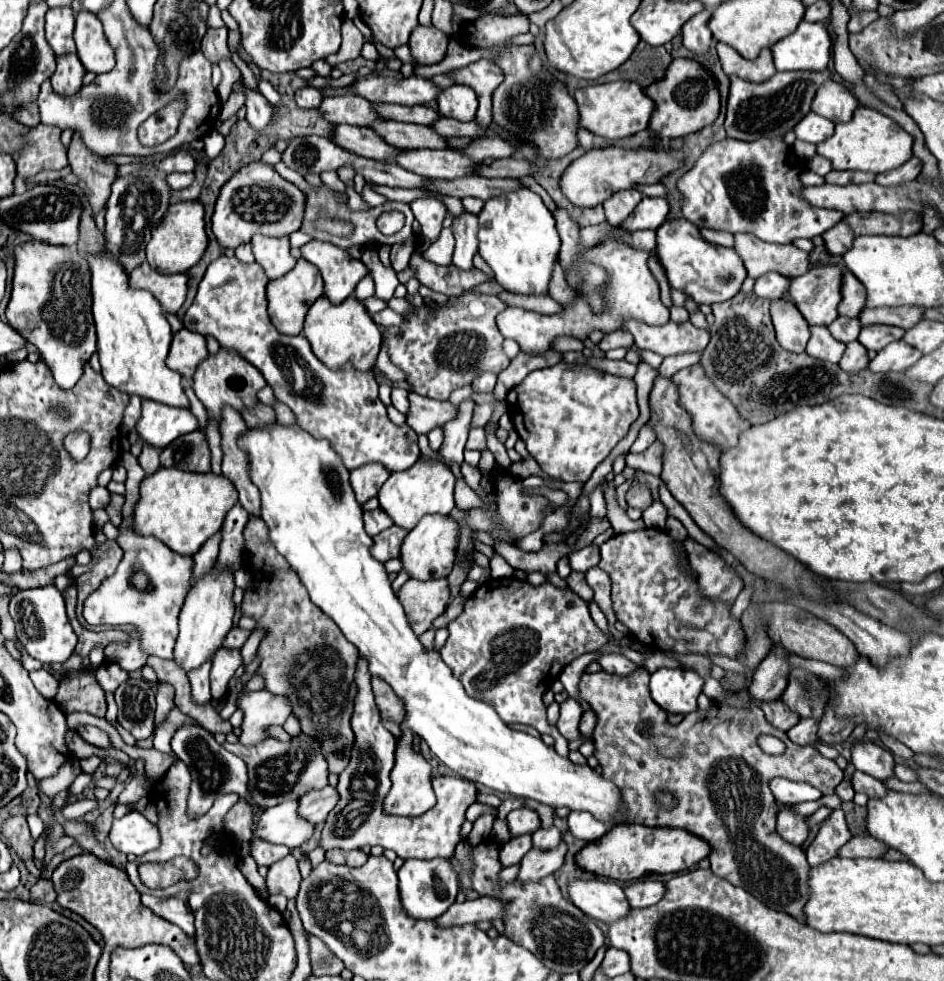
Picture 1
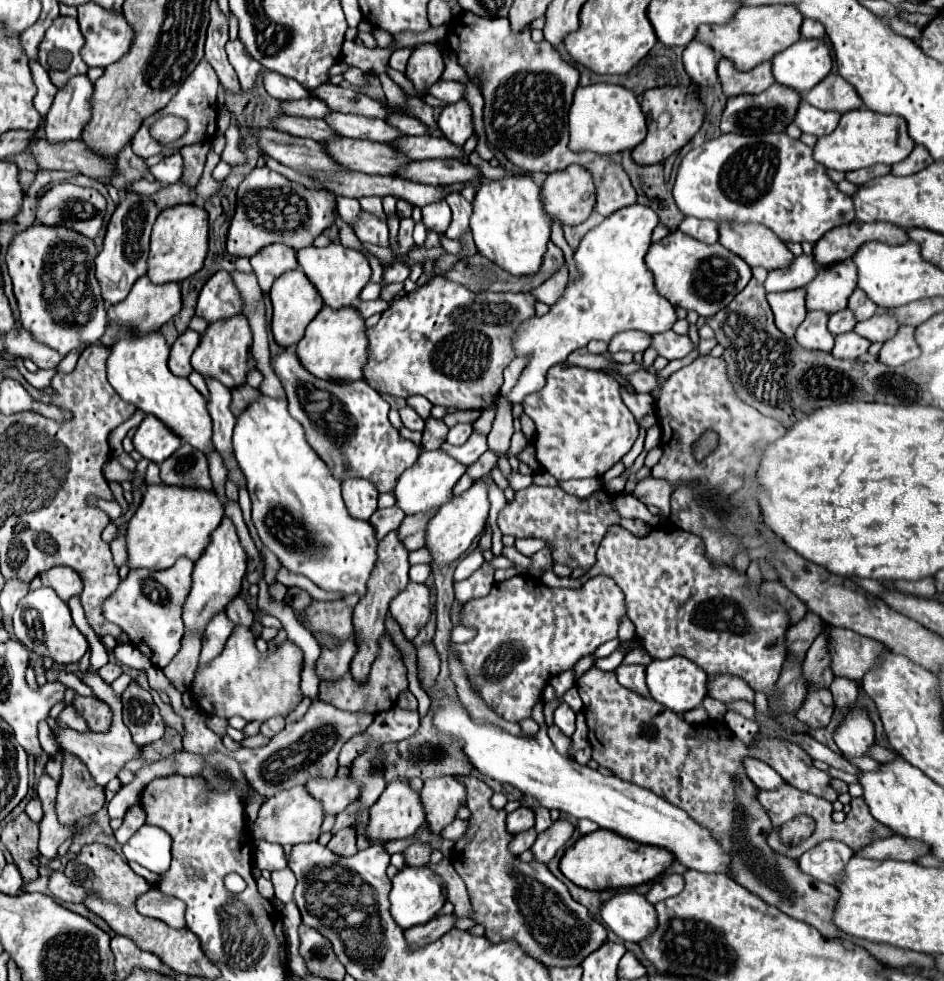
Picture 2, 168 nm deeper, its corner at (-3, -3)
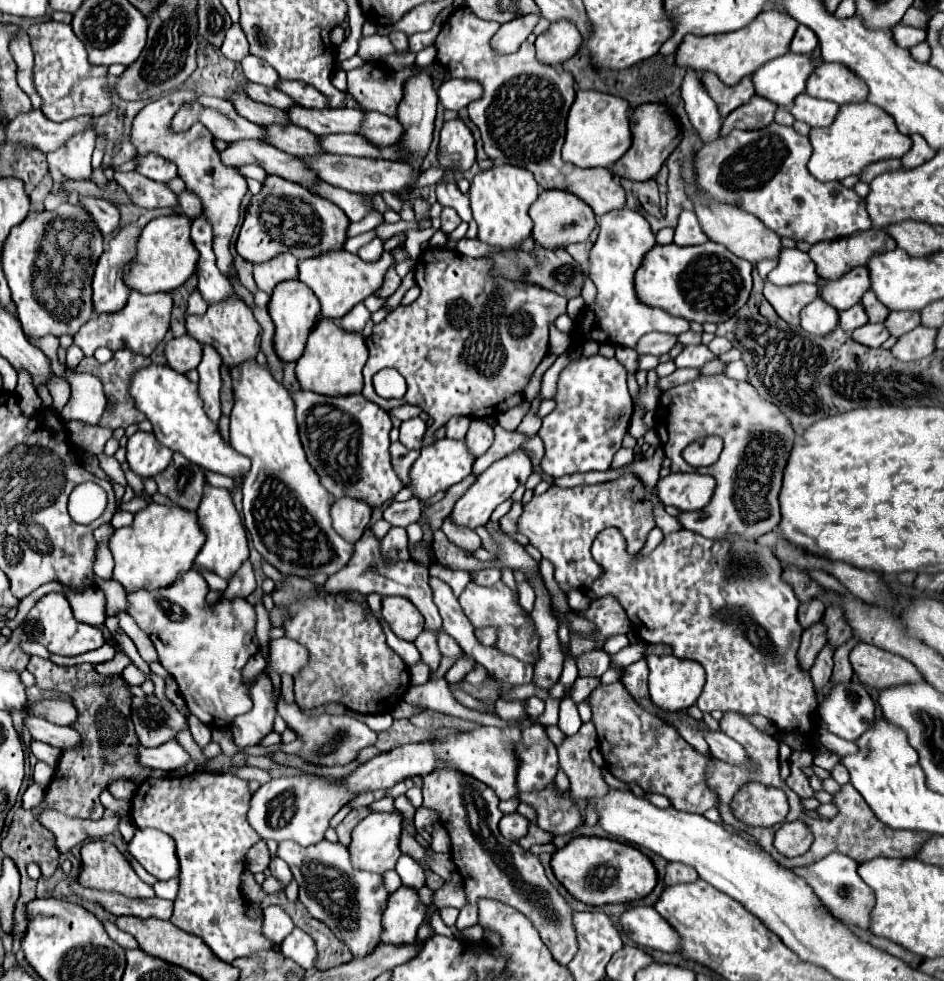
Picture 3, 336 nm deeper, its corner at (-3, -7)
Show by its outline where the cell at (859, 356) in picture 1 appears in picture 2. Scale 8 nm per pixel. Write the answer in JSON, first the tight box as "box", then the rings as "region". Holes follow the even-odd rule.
{"box":[832,332,872,358],"region":[[[856,332],[838,334],[832,354],[834,354],[836,358],[858,358],[860,354],[868,352],[870,344],[872,344],[872,342],[870,342],[868,338],[856,334]]]}

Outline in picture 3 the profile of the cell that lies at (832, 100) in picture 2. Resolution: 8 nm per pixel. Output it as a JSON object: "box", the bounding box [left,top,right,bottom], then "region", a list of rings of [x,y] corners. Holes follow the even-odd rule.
{"box":[806,64,866,106],"region":[[[820,64],[818,70],[806,82],[806,94],[836,102],[838,106],[864,102],[866,100],[866,84],[858,80],[848,68],[840,64]]]}

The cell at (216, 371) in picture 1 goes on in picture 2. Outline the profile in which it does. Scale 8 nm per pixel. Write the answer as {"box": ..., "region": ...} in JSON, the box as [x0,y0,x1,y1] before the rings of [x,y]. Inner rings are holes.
{"box":[192,314,252,388],"region":[[[236,314],[232,318],[218,320],[206,328],[200,338],[200,344],[192,356],[192,368],[198,370],[204,378],[218,378],[224,386],[234,388],[246,382],[246,374],[250,370],[250,346],[252,346],[252,330],[244,314]]]}

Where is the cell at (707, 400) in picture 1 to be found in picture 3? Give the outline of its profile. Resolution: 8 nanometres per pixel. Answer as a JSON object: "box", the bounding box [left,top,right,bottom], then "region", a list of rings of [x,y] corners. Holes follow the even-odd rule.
{"box":[654,374,796,540],"region":[[[722,374],[702,376],[694,382],[686,382],[662,392],[654,422],[662,450],[672,462],[672,472],[696,470],[716,478],[716,490],[708,506],[696,512],[680,512],[678,520],[682,528],[712,540],[724,540],[728,536],[756,540],[778,526],[778,492],[782,486],[782,470],[788,462],[796,434],[786,416],[780,414],[774,404],[760,398],[746,382],[732,380]],[[710,434],[722,436],[724,440],[724,450],[718,462],[706,468],[688,466],[682,458],[682,450],[692,440]]]}

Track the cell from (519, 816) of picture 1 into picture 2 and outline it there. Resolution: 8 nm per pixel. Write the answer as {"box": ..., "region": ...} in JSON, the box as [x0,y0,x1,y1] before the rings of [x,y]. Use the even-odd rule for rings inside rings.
{"box":[506,806,534,834],"region":[[[520,806],[518,810],[510,812],[506,818],[506,828],[510,834],[520,834],[524,830],[530,830],[534,826],[534,812],[526,806]]]}

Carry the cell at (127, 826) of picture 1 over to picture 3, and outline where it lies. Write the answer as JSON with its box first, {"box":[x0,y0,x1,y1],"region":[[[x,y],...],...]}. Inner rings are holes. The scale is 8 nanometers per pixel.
{"box":[130,830,178,880],"region":[[[138,830],[130,842],[130,854],[158,880],[170,880],[178,876],[174,840],[160,830]]]}

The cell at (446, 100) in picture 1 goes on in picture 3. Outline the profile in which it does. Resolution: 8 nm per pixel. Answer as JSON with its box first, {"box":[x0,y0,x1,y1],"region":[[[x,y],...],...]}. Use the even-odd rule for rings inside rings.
{"box":[440,120,476,170],"region":[[[448,120],[440,132],[440,164],[446,170],[468,170],[476,160],[476,148],[470,128],[460,120]]]}

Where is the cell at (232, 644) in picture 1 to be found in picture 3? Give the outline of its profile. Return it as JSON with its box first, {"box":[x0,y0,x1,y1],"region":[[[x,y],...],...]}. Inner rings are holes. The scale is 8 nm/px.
{"box":[224,560,256,600],"region":[[[246,560],[246,562],[242,564],[242,568],[230,578],[228,588],[224,590],[224,598],[226,598],[226,600],[248,598],[254,588],[256,588],[254,572],[252,572],[252,566],[250,566],[250,560]]]}

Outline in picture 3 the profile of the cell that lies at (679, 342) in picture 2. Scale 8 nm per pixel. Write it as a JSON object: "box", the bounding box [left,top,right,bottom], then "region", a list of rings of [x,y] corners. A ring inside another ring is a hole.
{"box":[674,344,712,368],"region":[[[700,344],[700,346],[684,346],[682,352],[674,358],[674,362],[676,368],[698,368],[710,358],[712,358],[710,350],[704,344]]]}

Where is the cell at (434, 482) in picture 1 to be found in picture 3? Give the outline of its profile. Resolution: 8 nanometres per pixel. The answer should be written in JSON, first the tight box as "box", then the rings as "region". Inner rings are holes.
{"box":[408,438,474,502],"region":[[[442,438],[436,444],[422,448],[420,458],[410,468],[410,486],[408,488],[412,490],[414,498],[424,502],[424,500],[432,498],[438,490],[450,488],[450,486],[458,484],[460,480],[464,480],[472,472],[472,464],[474,464],[474,456],[468,452],[464,440]]]}

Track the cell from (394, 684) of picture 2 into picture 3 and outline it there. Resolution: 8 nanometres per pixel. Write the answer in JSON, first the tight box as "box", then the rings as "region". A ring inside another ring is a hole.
{"box":[274,576,410,714],"region":[[[286,576],[274,590],[274,602],[290,606],[290,616],[284,622],[286,638],[300,642],[310,652],[308,666],[294,678],[296,704],[304,710],[342,704],[360,714],[392,712],[410,678],[404,660],[386,644],[380,622],[344,596],[308,598],[314,590],[312,582],[294,576]]]}

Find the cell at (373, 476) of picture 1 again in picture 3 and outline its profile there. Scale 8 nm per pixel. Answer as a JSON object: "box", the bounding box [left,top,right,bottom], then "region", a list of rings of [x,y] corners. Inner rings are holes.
{"box":[332,498,372,542],"region":[[[340,498],[332,508],[334,530],[348,542],[356,542],[370,524],[372,506],[356,498]]]}

